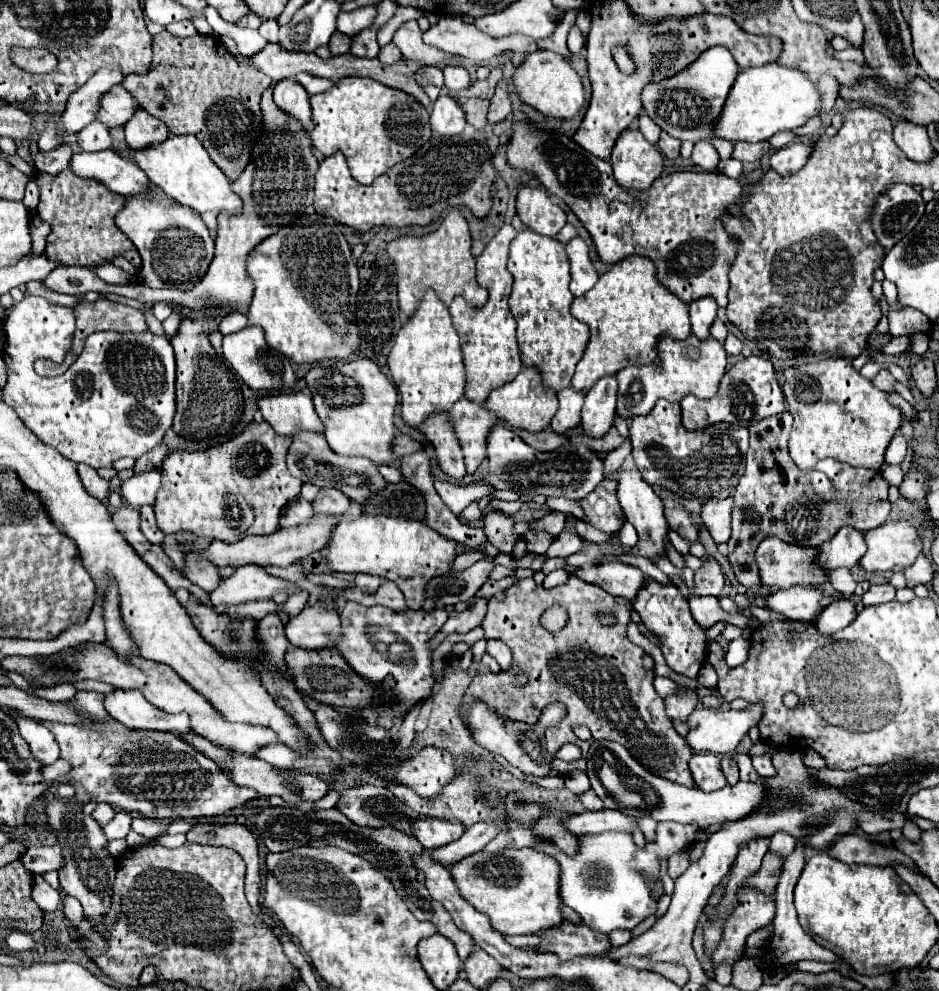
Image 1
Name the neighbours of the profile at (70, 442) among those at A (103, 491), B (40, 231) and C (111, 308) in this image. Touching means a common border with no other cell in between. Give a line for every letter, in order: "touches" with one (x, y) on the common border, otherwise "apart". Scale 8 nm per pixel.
A: touches (87, 465)
B: apart
C: touches (110, 331)

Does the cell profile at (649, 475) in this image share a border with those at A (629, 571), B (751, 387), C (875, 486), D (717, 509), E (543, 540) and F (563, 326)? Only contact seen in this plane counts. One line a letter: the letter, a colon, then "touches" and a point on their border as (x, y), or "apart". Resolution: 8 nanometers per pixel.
A: apart
B: touches (708, 425)
C: touches (745, 461)
D: touches (717, 499)
E: apart
F: apart

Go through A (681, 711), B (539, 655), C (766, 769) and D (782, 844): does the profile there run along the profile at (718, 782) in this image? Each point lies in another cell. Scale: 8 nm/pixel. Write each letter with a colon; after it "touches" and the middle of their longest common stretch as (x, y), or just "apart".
A: apart
B: touches (691, 772)
C: apart
D: apart

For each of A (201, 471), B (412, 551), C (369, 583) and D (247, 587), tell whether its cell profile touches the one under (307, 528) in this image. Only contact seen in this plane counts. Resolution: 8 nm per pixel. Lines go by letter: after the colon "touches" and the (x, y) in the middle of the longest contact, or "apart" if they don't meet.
A: touches (233, 542)
B: touches (331, 532)
C: apart
D: touches (250, 563)

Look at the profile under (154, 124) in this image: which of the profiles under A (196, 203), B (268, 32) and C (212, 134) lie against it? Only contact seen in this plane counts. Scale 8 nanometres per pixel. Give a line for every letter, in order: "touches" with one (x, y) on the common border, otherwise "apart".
A: touches (147, 144)
B: apart
C: touches (156, 118)

